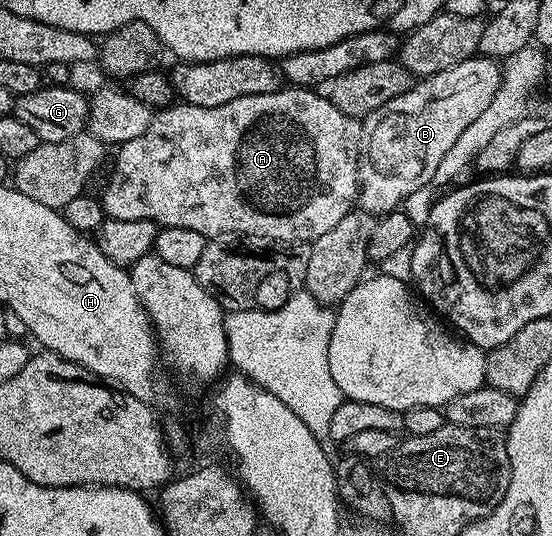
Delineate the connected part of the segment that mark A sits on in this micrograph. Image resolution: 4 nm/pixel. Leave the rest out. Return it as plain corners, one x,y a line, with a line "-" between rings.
282,86
276,92
267,94
251,94
247,98
235,98
235,102
223,102
223,106
208,108
207,106
191,106
184,102
158,111
154,115
151,126
139,138
131,138
131,142
120,145
116,149
117,161
113,164
113,173
109,176
109,185
99,199
106,217
111,220
150,220
161,228
183,226
183,230
195,230
207,238
214,236
251,236
264,238
279,244
300,244
312,242
319,234
327,234
338,222
347,218
357,204
357,193
361,191
359,182
359,150
361,149
362,121
355,116
343,114
339,106
329,101
328,95
311,88
295,88

